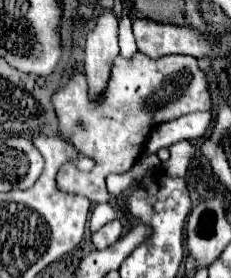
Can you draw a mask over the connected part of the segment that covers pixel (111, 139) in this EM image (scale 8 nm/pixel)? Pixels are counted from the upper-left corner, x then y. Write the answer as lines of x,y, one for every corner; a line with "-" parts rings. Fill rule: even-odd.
138,52
132,60
124,60
120,56
114,60
106,98
100,106
94,106
88,100
84,74
76,74
62,90
58,90
52,96
52,104
58,118
60,136
66,138
80,156
90,156
96,160
92,172
80,172
74,162
62,164
56,176
56,186
66,194
80,194
92,204
100,204
110,200
106,176
124,174
136,164
152,128
190,112
208,110
210,94
206,78
194,56
178,54
150,60
-
78,120
84,122
84,128
78,126

